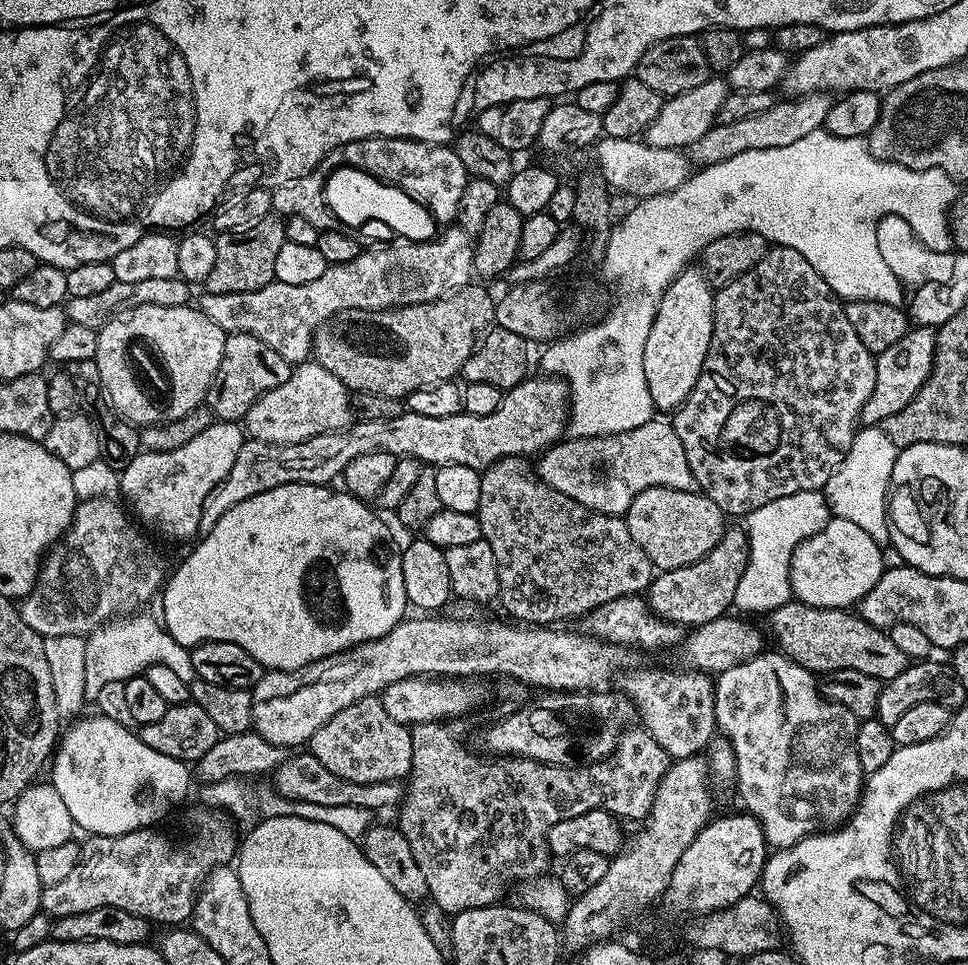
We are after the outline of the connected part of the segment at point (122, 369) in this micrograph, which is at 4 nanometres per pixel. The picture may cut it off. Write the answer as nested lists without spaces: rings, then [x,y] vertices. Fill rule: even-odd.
[[[188,304],[134,306],[134,310],[122,310],[122,314],[107,320],[96,334],[98,350],[94,367],[115,415],[133,426],[155,426],[174,422],[201,407],[209,399],[216,371],[224,357],[225,335],[218,322],[210,322],[199,307]]]

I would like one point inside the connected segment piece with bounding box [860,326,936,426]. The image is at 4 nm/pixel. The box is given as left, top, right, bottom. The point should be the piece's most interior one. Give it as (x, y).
(901, 370)

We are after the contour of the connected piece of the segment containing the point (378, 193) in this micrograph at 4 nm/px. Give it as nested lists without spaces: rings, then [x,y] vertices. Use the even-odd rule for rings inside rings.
[[[340,166],[332,172],[326,182],[326,202],[342,223],[348,226],[362,226],[368,222],[382,222],[394,230],[395,235],[410,241],[431,240],[437,235],[438,225],[428,208],[402,189],[375,179],[368,172],[357,168]]]

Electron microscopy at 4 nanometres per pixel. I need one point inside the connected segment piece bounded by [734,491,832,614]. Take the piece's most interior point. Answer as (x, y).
(775, 530)

